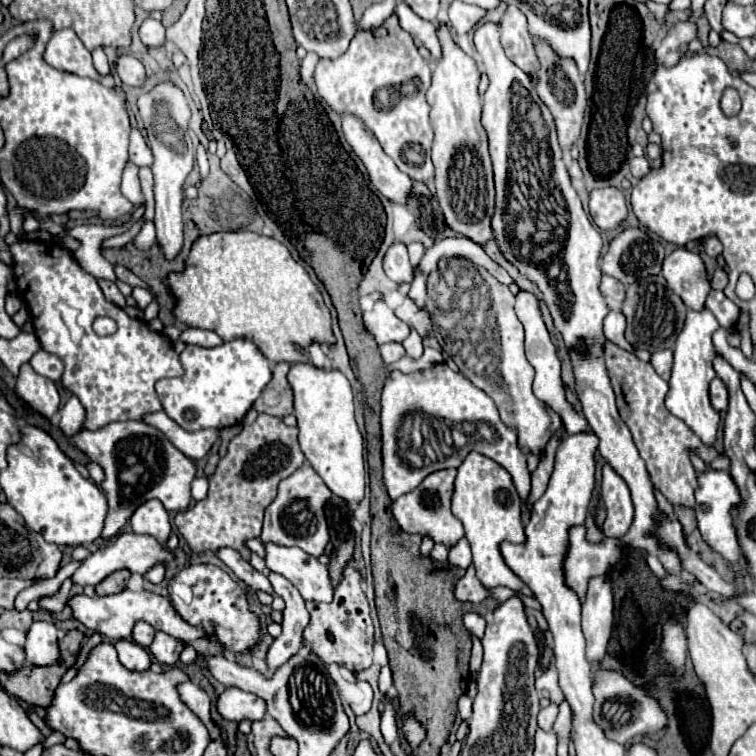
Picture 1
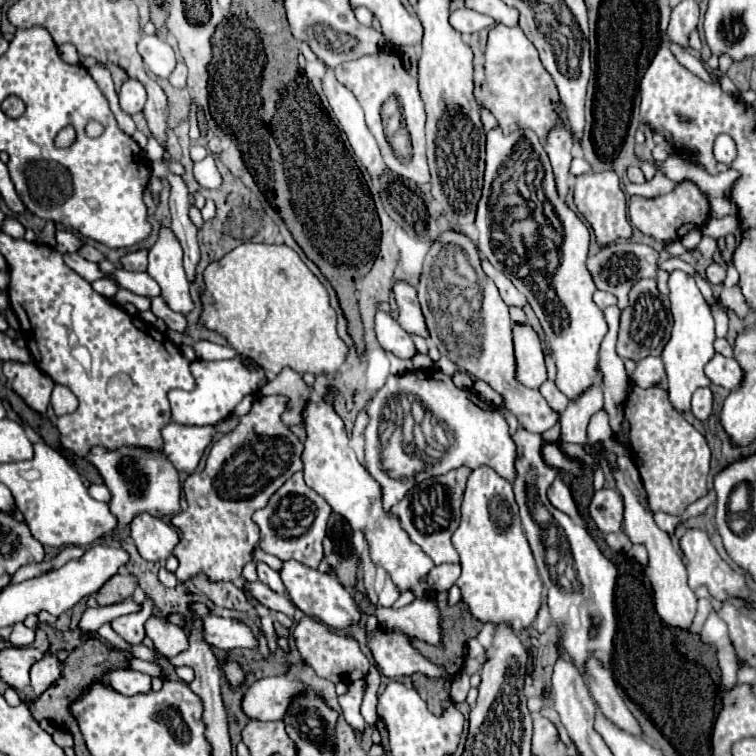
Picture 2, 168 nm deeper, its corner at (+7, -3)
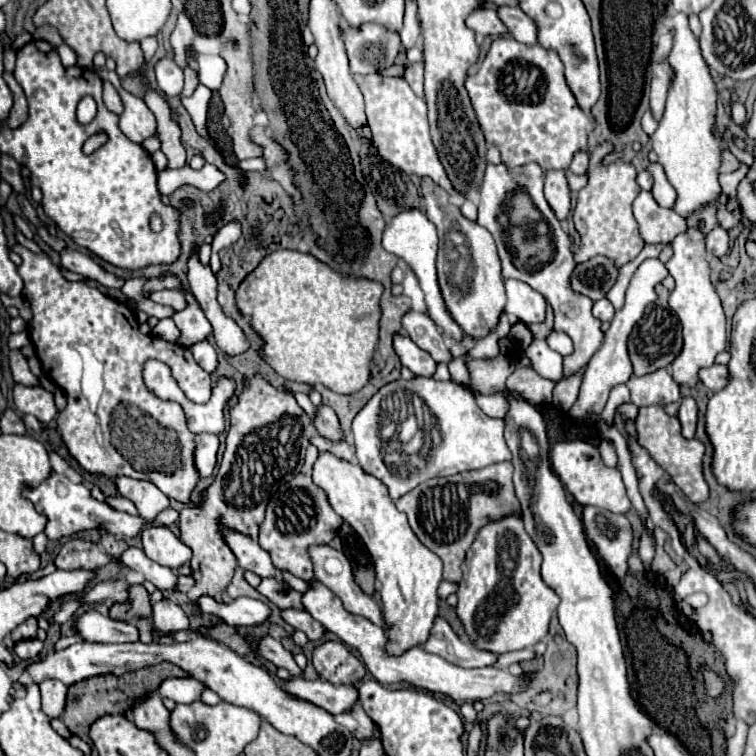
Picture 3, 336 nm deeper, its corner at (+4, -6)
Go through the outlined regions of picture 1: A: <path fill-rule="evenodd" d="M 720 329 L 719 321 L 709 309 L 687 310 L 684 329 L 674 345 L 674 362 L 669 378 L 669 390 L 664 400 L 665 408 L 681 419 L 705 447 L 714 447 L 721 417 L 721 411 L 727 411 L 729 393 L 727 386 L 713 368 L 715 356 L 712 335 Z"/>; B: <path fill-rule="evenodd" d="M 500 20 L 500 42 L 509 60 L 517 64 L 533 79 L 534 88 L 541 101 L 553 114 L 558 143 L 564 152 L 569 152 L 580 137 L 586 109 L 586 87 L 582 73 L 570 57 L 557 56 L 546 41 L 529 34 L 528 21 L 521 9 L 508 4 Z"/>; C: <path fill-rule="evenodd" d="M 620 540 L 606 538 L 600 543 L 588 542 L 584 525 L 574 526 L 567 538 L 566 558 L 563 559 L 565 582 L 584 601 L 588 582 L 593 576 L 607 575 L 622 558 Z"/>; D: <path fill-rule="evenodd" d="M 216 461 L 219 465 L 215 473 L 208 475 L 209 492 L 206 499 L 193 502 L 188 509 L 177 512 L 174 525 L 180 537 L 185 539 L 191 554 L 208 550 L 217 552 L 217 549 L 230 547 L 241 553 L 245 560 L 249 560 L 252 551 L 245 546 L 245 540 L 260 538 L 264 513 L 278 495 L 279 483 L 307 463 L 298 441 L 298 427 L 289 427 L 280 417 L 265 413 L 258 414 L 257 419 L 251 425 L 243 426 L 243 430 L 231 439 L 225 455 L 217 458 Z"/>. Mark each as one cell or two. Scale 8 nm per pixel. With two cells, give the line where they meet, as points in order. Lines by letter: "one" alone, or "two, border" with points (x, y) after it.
A: two, border (716, 376), (709, 384), (709, 400), (718, 413)
B: two, border (533, 37), (532, 42), (538, 63), (533, 78)
C: one
D: one

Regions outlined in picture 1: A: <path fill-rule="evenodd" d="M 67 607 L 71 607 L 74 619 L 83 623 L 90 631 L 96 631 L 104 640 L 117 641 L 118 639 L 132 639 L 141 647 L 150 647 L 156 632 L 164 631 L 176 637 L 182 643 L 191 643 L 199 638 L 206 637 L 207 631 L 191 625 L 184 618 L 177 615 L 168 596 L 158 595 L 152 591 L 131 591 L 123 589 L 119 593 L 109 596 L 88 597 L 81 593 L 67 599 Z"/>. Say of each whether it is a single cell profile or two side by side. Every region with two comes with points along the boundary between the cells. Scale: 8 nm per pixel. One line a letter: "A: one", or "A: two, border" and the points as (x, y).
A: two, border (156, 631), (150, 624), (140, 620), (132, 628), (131, 638)

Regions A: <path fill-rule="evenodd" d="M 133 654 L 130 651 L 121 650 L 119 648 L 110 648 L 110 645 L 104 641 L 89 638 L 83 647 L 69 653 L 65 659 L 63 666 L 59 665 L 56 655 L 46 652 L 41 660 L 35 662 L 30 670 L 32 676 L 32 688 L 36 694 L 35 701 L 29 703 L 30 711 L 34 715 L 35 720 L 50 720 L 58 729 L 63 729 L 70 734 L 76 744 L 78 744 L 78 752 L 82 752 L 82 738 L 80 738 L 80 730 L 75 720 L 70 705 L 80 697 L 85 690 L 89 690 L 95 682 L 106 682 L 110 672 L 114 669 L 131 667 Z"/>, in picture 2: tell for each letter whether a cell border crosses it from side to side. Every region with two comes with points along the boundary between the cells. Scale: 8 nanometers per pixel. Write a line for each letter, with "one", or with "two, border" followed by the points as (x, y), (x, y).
A: two, border (62, 666), (58, 678), (36, 697)

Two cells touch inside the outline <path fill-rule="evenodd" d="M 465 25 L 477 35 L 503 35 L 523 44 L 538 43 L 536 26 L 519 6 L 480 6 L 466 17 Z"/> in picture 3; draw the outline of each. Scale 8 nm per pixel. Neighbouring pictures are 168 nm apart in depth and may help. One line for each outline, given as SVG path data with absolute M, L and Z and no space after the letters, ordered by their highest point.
M503 5L496 10L499 19L508 29L508 36L523 44L538 43L536 26L519 6Z
M480 6L466 17L465 25L477 35L508 36L508 29L497 15L495 6Z

